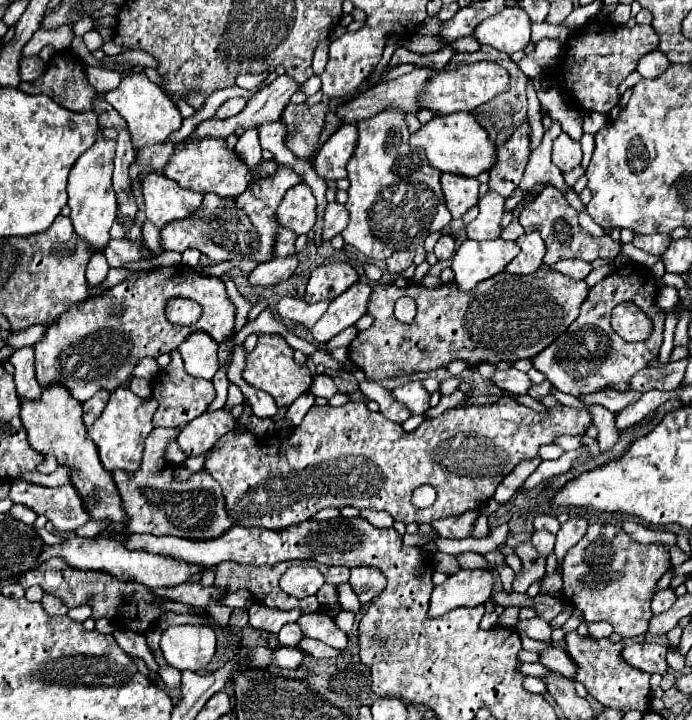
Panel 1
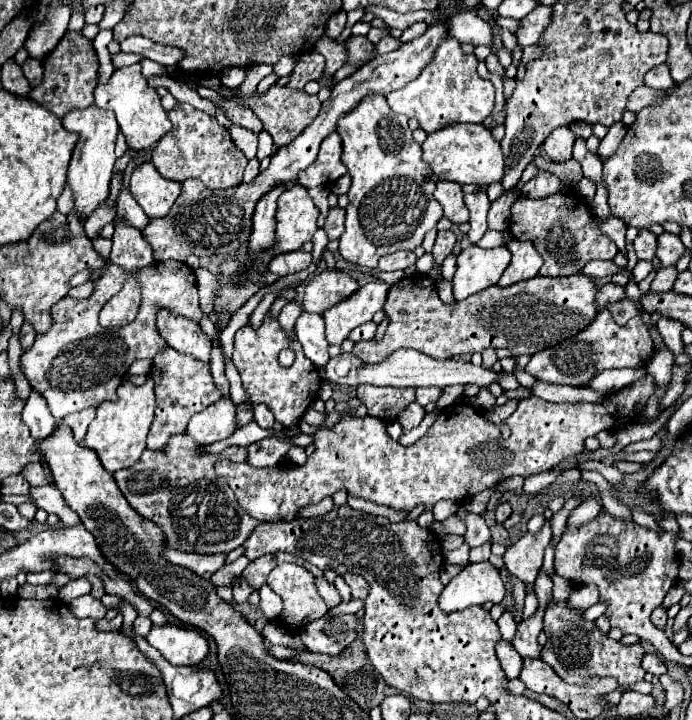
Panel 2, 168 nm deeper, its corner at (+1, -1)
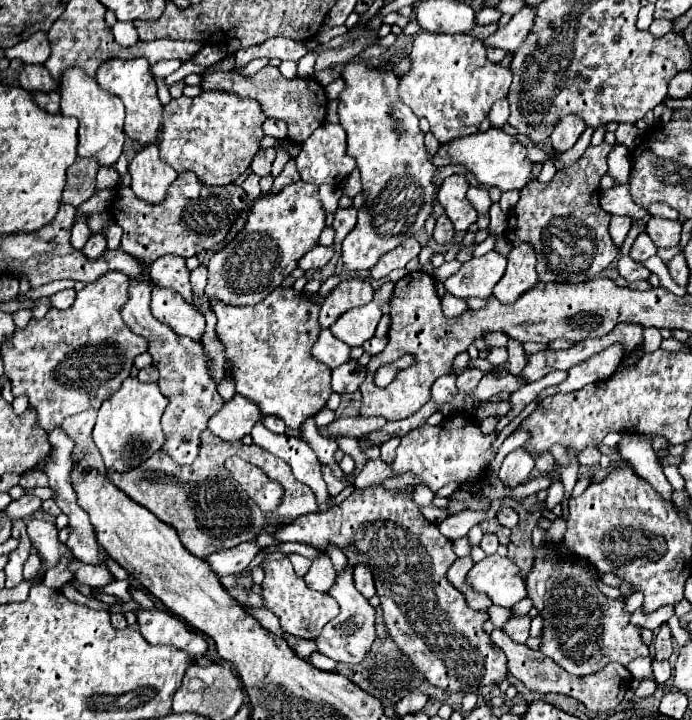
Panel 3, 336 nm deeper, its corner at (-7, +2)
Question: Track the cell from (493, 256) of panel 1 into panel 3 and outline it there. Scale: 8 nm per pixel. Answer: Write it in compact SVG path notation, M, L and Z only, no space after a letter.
M490 251L482 257L472 257L458 269L458 273L444 281L444 287L454 297L488 299L492 295L494 285L504 275L506 263L506 257L496 251Z

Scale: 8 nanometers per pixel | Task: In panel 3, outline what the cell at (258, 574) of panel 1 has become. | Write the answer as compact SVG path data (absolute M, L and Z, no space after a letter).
M292 553L292 555L288 555L288 559L290 559L290 563L294 565L294 569L296 569L296 573L300 575L300 577L304 577L306 573L308 573L308 569L310 569L310 559L306 559L306 557L300 557L300 555L296 555L296 553Z

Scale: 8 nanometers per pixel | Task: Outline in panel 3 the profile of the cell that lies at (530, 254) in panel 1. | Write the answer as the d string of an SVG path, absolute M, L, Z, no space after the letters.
M518 245L508 253L508 267L504 277L496 283L496 289L492 291L492 297L496 297L502 303L514 303L520 295L530 291L538 283L536 277L536 255L532 253L532 245Z

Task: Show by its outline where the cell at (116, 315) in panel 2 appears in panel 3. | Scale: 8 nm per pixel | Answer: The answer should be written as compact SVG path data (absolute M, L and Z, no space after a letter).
M144 265L144 281L130 281L130 297L122 309L122 317L136 335L148 341L148 353L152 355L152 363L160 371L156 385L168 399L168 407L162 415L162 429L166 435L162 451L168 453L176 463L190 465L200 451L200 433L208 427L210 417L220 411L222 399L206 369L202 343L190 337L180 337L168 325L156 321L150 313L150 291L152 283L148 277L148 265Z

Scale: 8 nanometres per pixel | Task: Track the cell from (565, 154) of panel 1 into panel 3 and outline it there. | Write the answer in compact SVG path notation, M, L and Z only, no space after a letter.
M566 115L564 119L560 119L550 135L552 139L552 147L556 149L556 153L564 153L568 151L576 141L578 137L582 135L582 131L586 129L586 123L582 117L576 117L576 115Z

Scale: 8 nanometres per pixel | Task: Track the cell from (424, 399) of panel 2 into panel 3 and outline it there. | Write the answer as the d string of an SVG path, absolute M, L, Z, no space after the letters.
M448 373L432 385L432 399L434 401L448 401L450 397L454 397L456 391L458 391L456 389L456 375Z

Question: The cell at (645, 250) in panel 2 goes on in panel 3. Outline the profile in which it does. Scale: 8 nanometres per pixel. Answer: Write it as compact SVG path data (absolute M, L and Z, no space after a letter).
M640 233L636 237L636 241L632 243L630 247L630 257L636 261L636 263L644 263L648 257L652 257L656 253L656 245L652 243L652 239L646 235L646 233Z

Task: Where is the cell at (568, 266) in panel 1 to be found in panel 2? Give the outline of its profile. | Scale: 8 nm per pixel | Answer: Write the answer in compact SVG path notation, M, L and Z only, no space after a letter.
M592 260L588 262L580 272L590 276L590 278L604 278L604 276L612 276L614 272L618 272L620 268L614 262L604 262L604 260Z

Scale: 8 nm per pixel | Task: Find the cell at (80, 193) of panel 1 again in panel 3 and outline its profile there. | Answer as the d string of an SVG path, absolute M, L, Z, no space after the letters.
M68 67L60 77L60 105L62 115L76 117L80 121L78 127L78 155L80 157L96 157L100 165L114 165L122 153L124 145L124 105L120 97L114 93L100 89L96 77L90 77L80 67Z

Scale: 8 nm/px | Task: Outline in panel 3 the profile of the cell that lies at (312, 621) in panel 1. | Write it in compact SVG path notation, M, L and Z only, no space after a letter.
M348 565L346 571L336 573L336 581L328 589L328 595L336 599L338 605L340 605L340 613L322 629L320 637L316 639L316 645L318 645L320 653L324 653L326 657L330 657L338 663L358 665L368 657L368 653L372 649L372 643L376 639L376 629L374 629L374 609L372 609L372 605L354 587L352 565Z

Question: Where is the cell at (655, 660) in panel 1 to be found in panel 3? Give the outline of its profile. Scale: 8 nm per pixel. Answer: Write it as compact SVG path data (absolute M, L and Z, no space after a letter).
M652 661L652 669L654 669L654 679L658 683L666 683L670 679L670 663L668 661Z

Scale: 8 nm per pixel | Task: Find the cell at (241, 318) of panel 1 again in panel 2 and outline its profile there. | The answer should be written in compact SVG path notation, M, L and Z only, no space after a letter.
M236 404L236 424L238 428L250 424L254 420L254 410L248 408L246 404Z

